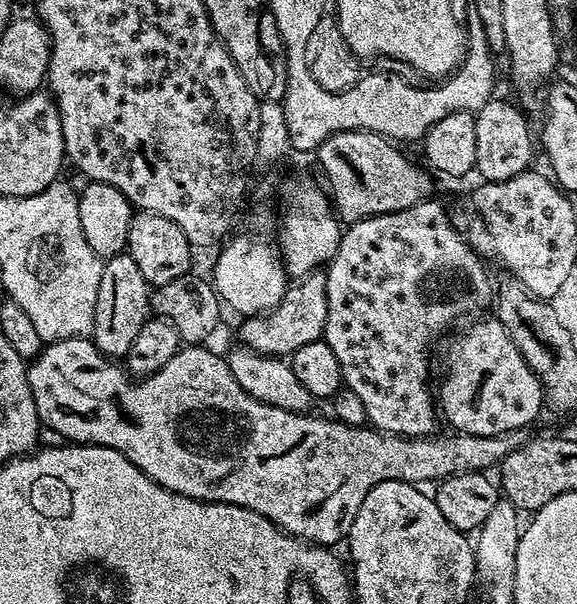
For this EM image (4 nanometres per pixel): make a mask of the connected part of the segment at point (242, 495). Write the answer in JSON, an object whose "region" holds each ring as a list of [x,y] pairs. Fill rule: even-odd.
{"region":[[[70,336],[67,340],[56,340],[47,343],[42,351],[34,357],[32,363],[27,367],[28,382],[32,390],[32,398],[36,402],[39,421],[46,424],[54,432],[59,432],[62,438],[75,444],[102,444],[105,448],[114,448],[117,452],[122,452],[130,459],[134,465],[141,470],[145,476],[152,477],[162,488],[168,488],[173,492],[179,492],[181,496],[191,496],[194,500],[207,500],[210,504],[235,504],[241,508],[252,510],[264,518],[268,518],[277,528],[289,534],[296,536],[300,540],[305,540],[311,544],[320,544],[323,546],[338,546],[338,544],[347,539],[350,534],[350,527],[356,518],[356,510],[360,510],[360,502],[380,482],[385,480],[402,480],[405,484],[415,486],[425,485],[425,480],[434,480],[441,482],[447,476],[455,476],[458,472],[486,472],[490,467],[501,465],[502,460],[512,450],[516,450],[524,442],[524,436],[521,431],[505,432],[499,436],[467,436],[465,434],[450,434],[447,440],[438,440],[439,438],[415,438],[412,436],[393,436],[387,432],[379,432],[376,428],[363,426],[361,428],[351,428],[349,424],[343,424],[337,418],[325,420],[322,416],[307,414],[304,412],[289,412],[280,410],[280,406],[268,406],[252,394],[248,394],[232,378],[232,370],[226,365],[225,359],[208,349],[206,346],[182,346],[178,353],[164,366],[150,376],[141,377],[137,383],[132,382],[125,367],[113,359],[107,358],[96,345],[93,339],[86,336]],[[76,377],[84,380],[85,386],[76,386]]]}

